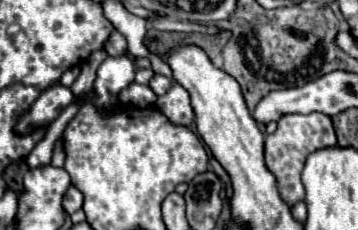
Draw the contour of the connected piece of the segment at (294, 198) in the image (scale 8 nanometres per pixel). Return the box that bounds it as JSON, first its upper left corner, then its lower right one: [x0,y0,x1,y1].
[264,113,336,207]

